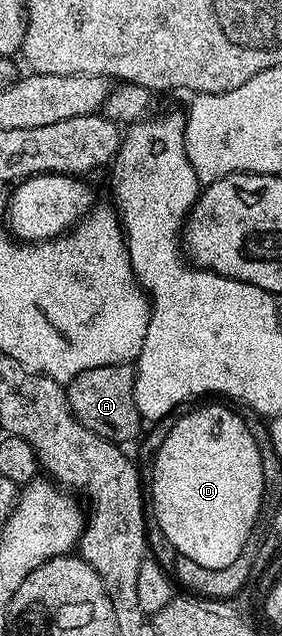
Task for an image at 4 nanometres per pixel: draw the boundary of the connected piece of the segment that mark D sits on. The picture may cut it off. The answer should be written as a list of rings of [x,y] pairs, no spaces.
[[[204,405],[201,409],[192,409],[182,414],[169,427],[152,461],[150,513],[154,521],[168,532],[168,545],[173,550],[188,553],[196,561],[211,565],[232,561],[235,553],[242,555],[240,544],[253,536],[253,519],[259,516],[264,500],[266,494],[262,479],[262,455],[254,435],[250,435],[239,412],[235,413],[224,405]]]

